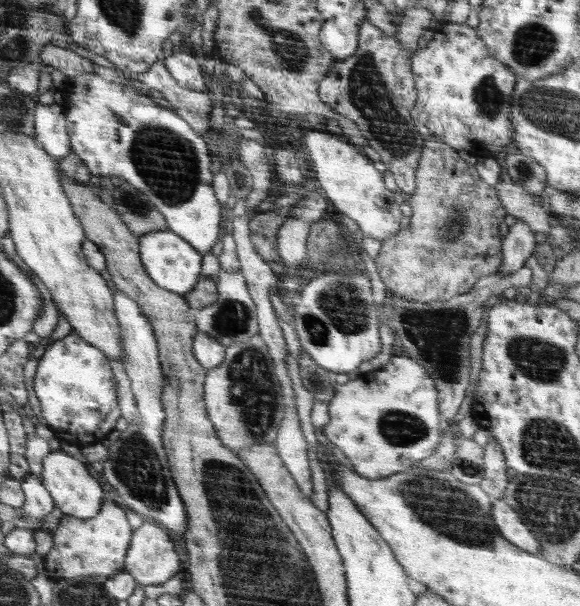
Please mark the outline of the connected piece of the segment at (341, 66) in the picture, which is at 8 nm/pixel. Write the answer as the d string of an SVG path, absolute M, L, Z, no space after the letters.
M365 22L361 28L361 44L350 58L341 59L329 72L329 77L321 81L320 98L334 112L347 116L357 124L368 141L370 148L378 152L382 167L392 172L398 191L412 193L416 188L415 172L422 152L422 137L418 134L412 120L413 107L416 105L415 78L412 71L412 50L402 47L398 40L387 36L380 27Z

